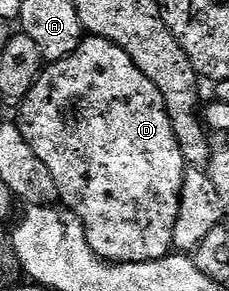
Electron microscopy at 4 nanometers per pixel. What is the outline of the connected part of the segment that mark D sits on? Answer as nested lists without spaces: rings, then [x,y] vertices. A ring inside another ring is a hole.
[[[84,36],[82,43],[69,55],[60,61],[52,61],[40,73],[35,86],[29,91],[29,95],[18,106],[19,118],[17,124],[19,133],[33,147],[33,155],[49,167],[49,175],[53,177],[53,183],[59,192],[59,201],[66,208],[71,210],[77,219],[85,227],[85,239],[89,247],[102,260],[108,263],[118,263],[120,265],[139,265],[143,261],[159,261],[168,256],[173,249],[173,227],[177,227],[177,211],[179,210],[179,200],[181,199],[181,183],[183,182],[183,172],[189,168],[188,162],[183,160],[181,147],[177,147],[177,135],[173,135],[173,123],[169,123],[169,115],[165,111],[165,103],[161,99],[161,91],[129,59],[117,43],[109,43],[109,39],[100,37]]]

